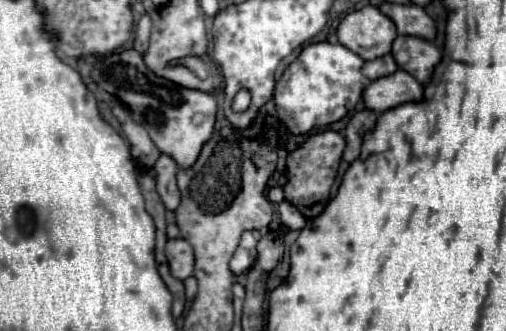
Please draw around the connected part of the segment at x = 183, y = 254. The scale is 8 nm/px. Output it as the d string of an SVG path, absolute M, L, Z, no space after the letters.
M185 238L167 240L165 254L167 254L167 260L169 260L171 274L175 278L185 280L187 276L193 274L193 264L195 264L195 260L193 260L193 248L191 248L191 244Z

